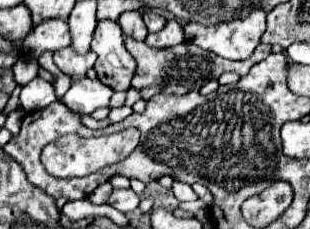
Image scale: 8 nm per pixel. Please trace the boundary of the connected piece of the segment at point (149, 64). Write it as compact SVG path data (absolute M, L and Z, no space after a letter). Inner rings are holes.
M125 36L125 48L129 50L129 54L137 62L131 86L141 92L143 100L149 100L151 96L155 96L159 92L187 94L191 90L199 90L203 84L207 84L207 80L217 80L223 72L231 72L231 70L237 72L239 76L245 76L251 70L251 66L255 66L257 62L265 60L271 54L271 46L269 44L259 44L251 58L247 58L243 62L231 62L231 60L225 60L225 58L213 54L213 52L199 50L191 42L183 42L183 44L175 46L175 48L167 48L167 50L159 50L159 48L155 50L155 48L147 46L145 42L131 40L129 36Z

